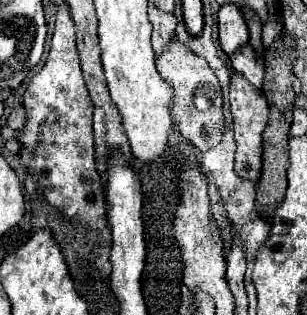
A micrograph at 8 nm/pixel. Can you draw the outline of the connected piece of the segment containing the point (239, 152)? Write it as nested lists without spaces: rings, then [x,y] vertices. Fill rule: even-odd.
[[[234,73],[230,81],[230,113],[232,113],[232,127],[234,127],[234,141],[236,141],[236,157],[234,169],[240,177],[256,181],[262,169],[262,131],[268,121],[268,103],[260,89],[250,85],[242,73]]]

